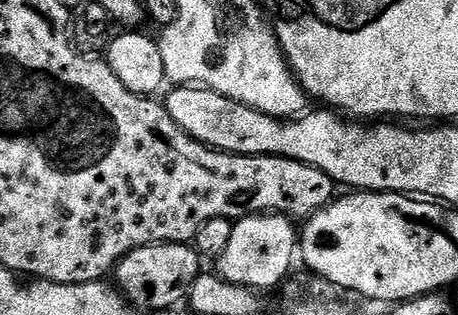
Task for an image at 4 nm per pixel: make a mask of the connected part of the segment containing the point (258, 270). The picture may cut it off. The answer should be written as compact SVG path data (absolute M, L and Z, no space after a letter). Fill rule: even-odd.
M262 214L244 216L236 221L231 230L231 243L221 256L216 257L216 275L235 286L254 290L273 288L285 280L285 275L293 268L293 256L299 252L299 232L294 221L288 216Z

